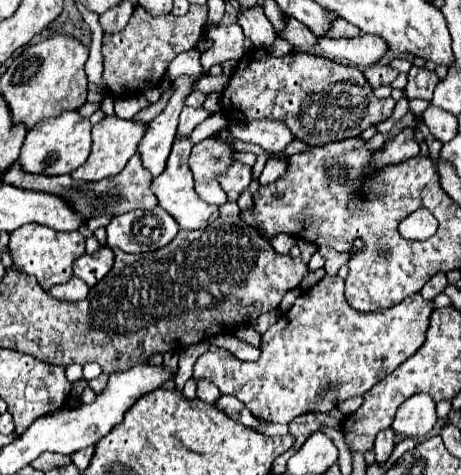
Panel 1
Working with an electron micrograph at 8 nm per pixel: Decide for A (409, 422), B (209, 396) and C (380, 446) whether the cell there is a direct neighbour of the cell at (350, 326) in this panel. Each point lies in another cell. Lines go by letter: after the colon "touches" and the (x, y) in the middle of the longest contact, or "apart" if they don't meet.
A: apart
B: touches (211, 382)
C: apart

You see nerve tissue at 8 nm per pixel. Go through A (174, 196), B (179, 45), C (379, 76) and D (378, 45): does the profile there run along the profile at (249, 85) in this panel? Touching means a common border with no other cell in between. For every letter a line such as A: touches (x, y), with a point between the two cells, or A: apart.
A: touches (225, 115)
B: apart
C: touches (366, 79)
D: touches (349, 64)

